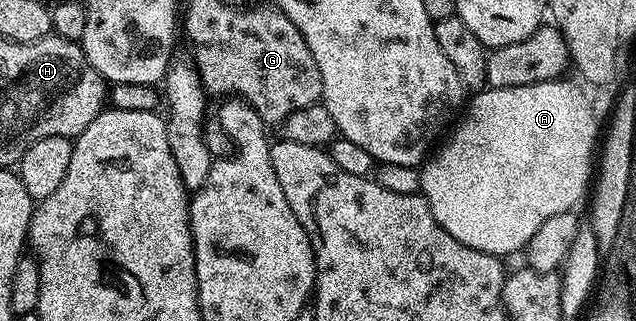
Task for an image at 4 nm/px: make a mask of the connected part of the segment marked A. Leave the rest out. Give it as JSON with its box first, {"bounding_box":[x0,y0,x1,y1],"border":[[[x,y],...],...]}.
{"bounding_box":[419,80,599,259],"border":[[[565,80],[502,89],[485,87],[474,92],[470,101],[468,98],[460,114],[461,122],[459,117],[452,126],[453,134],[440,142],[441,150],[434,152],[419,169],[420,196],[425,198],[431,215],[447,235],[475,251],[503,259],[511,251],[524,249],[531,235],[535,235],[551,215],[570,212],[584,195],[585,188],[587,193],[595,169],[599,131],[597,135],[597,121],[588,99]]]}

